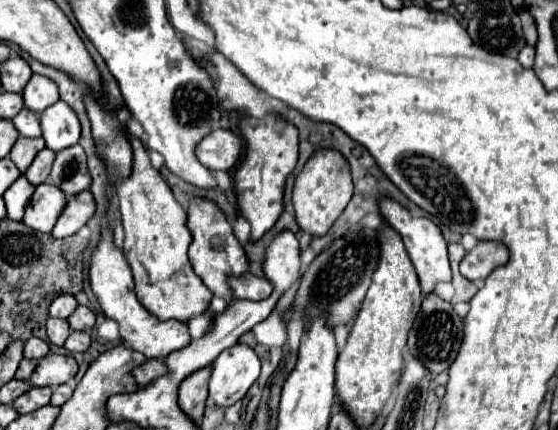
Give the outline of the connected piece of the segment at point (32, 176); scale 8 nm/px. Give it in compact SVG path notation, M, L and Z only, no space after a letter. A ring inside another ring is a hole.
M44 147L36 155L36 161L30 165L28 173L24 173L28 177L28 181L32 181L32 185L40 185L40 183L48 181L50 169L52 169L52 163L54 163L54 157L56 157L56 153L52 149L48 149L48 147Z

